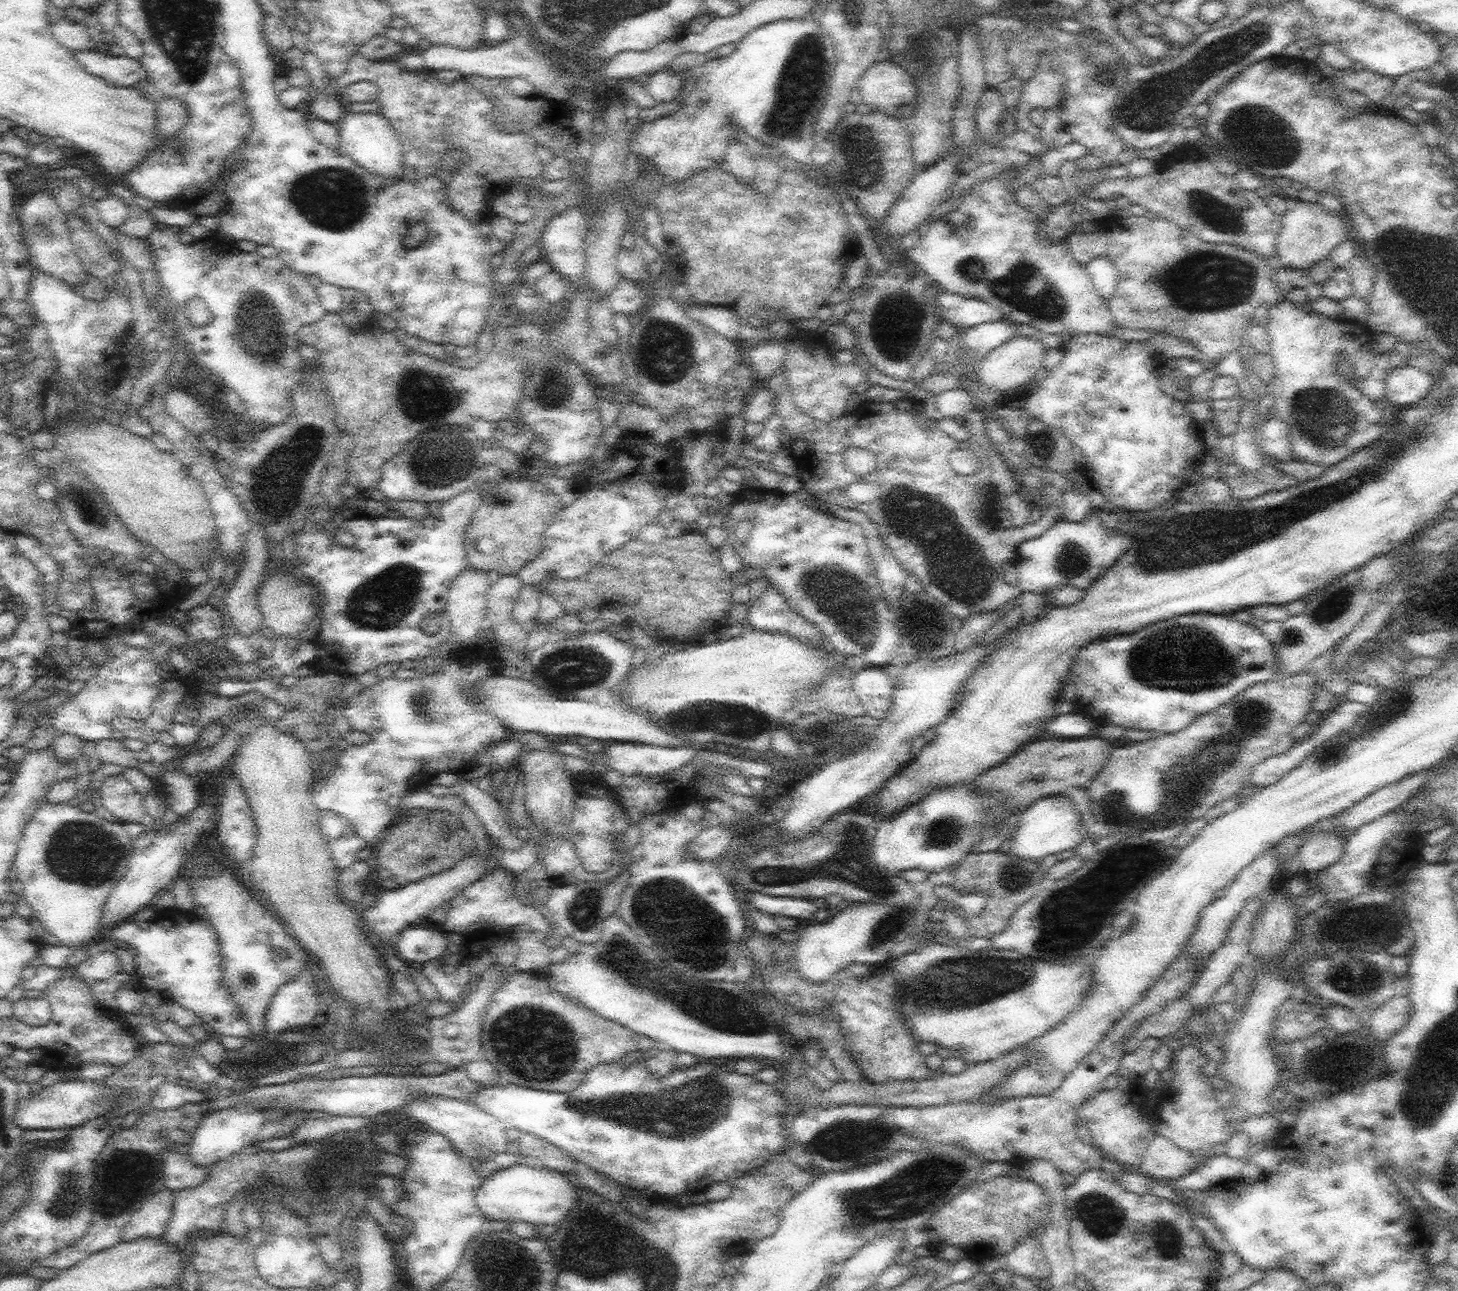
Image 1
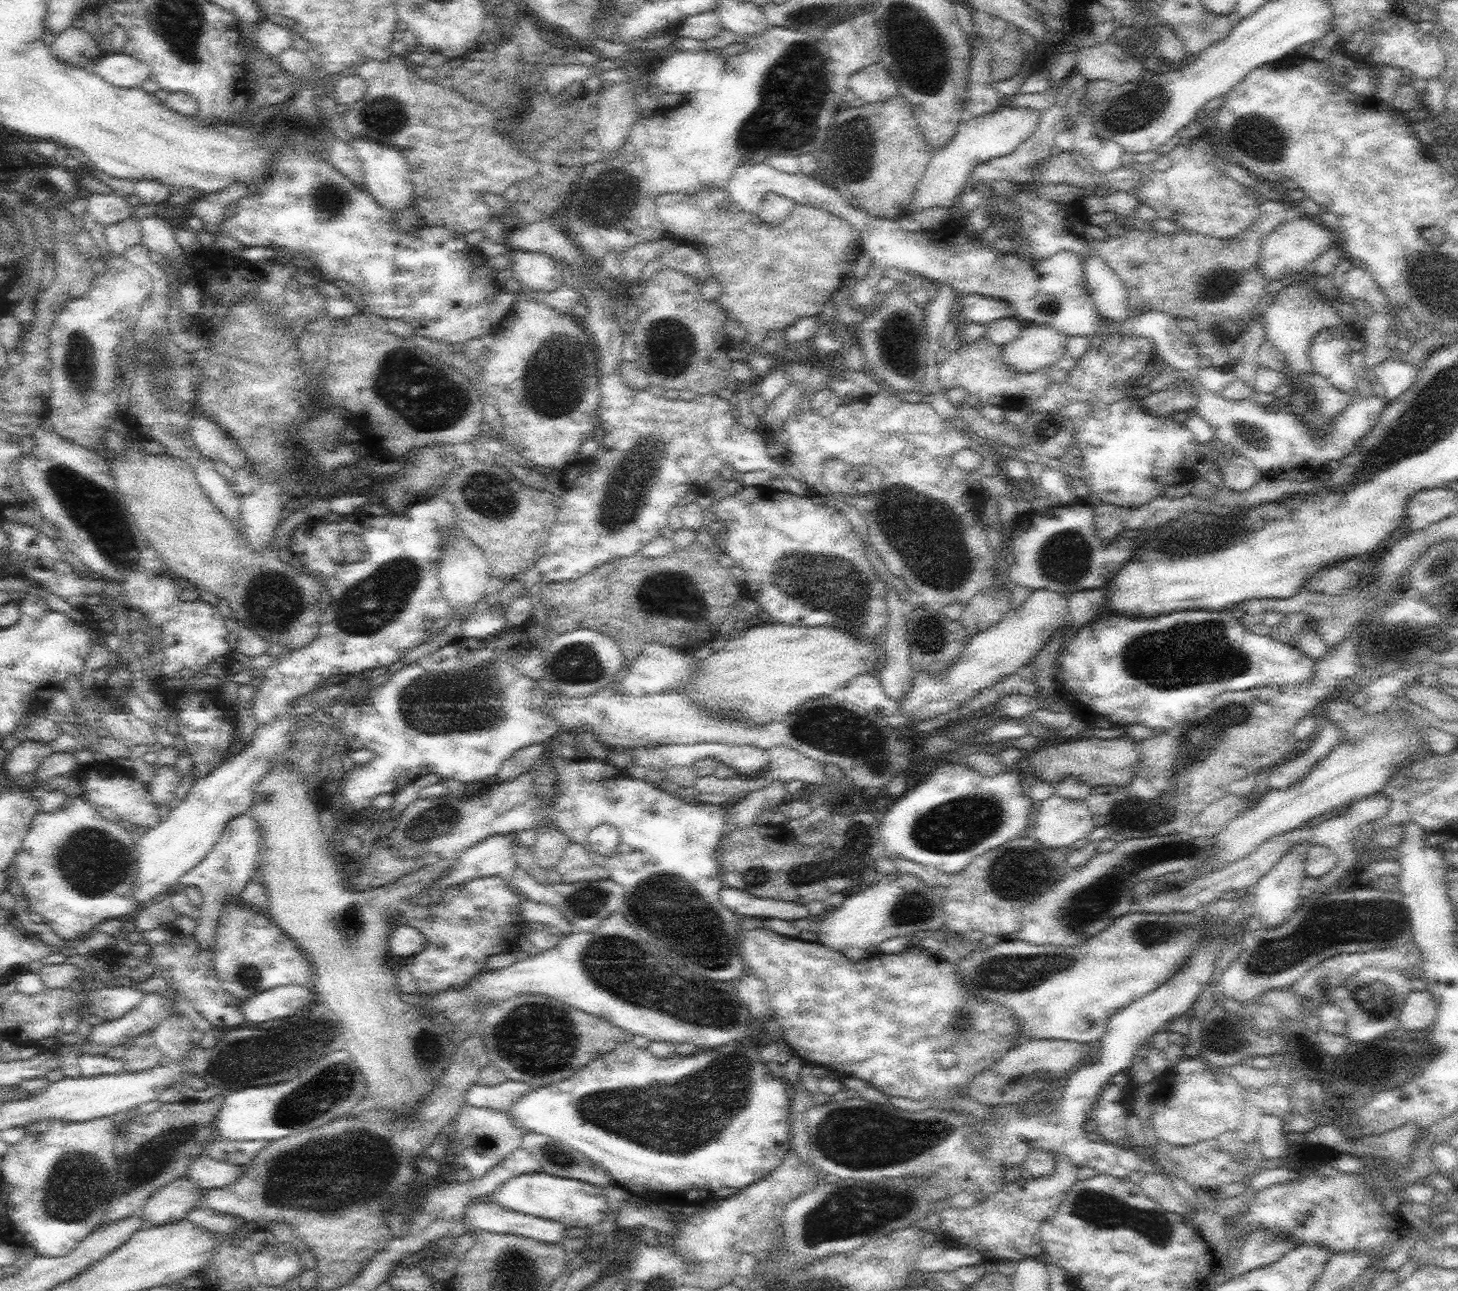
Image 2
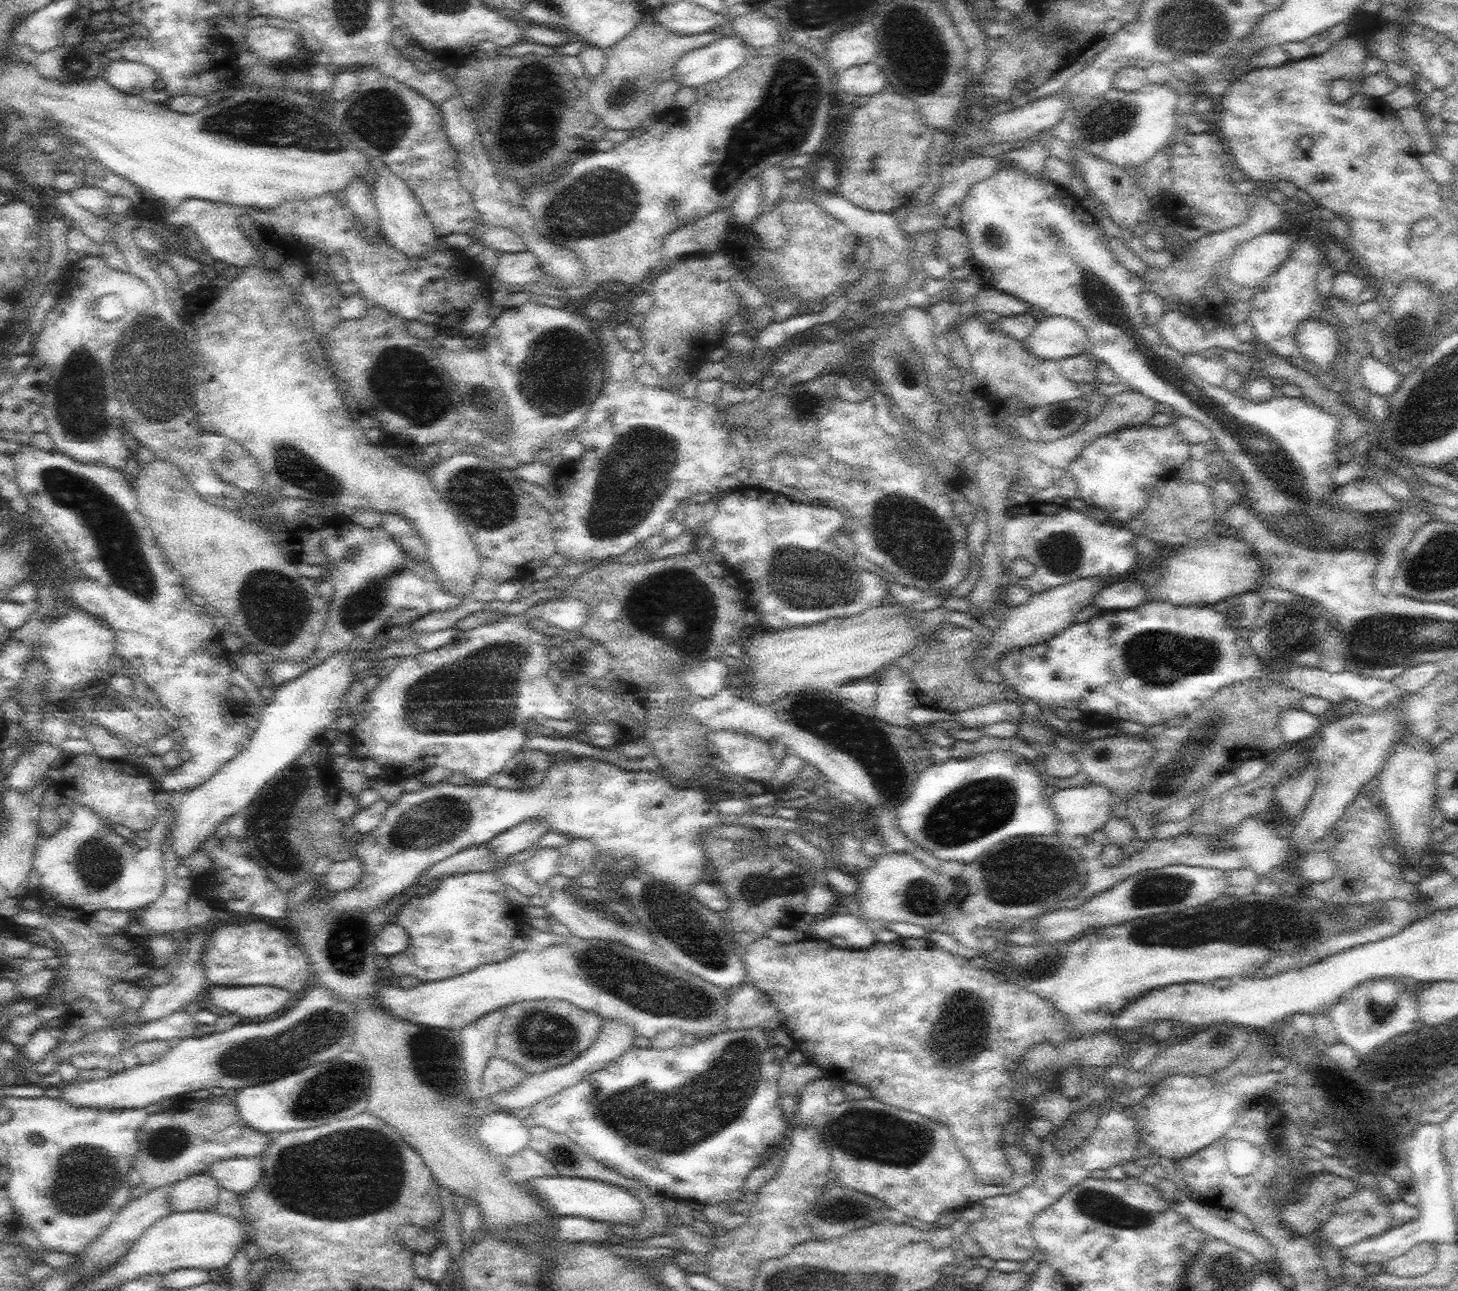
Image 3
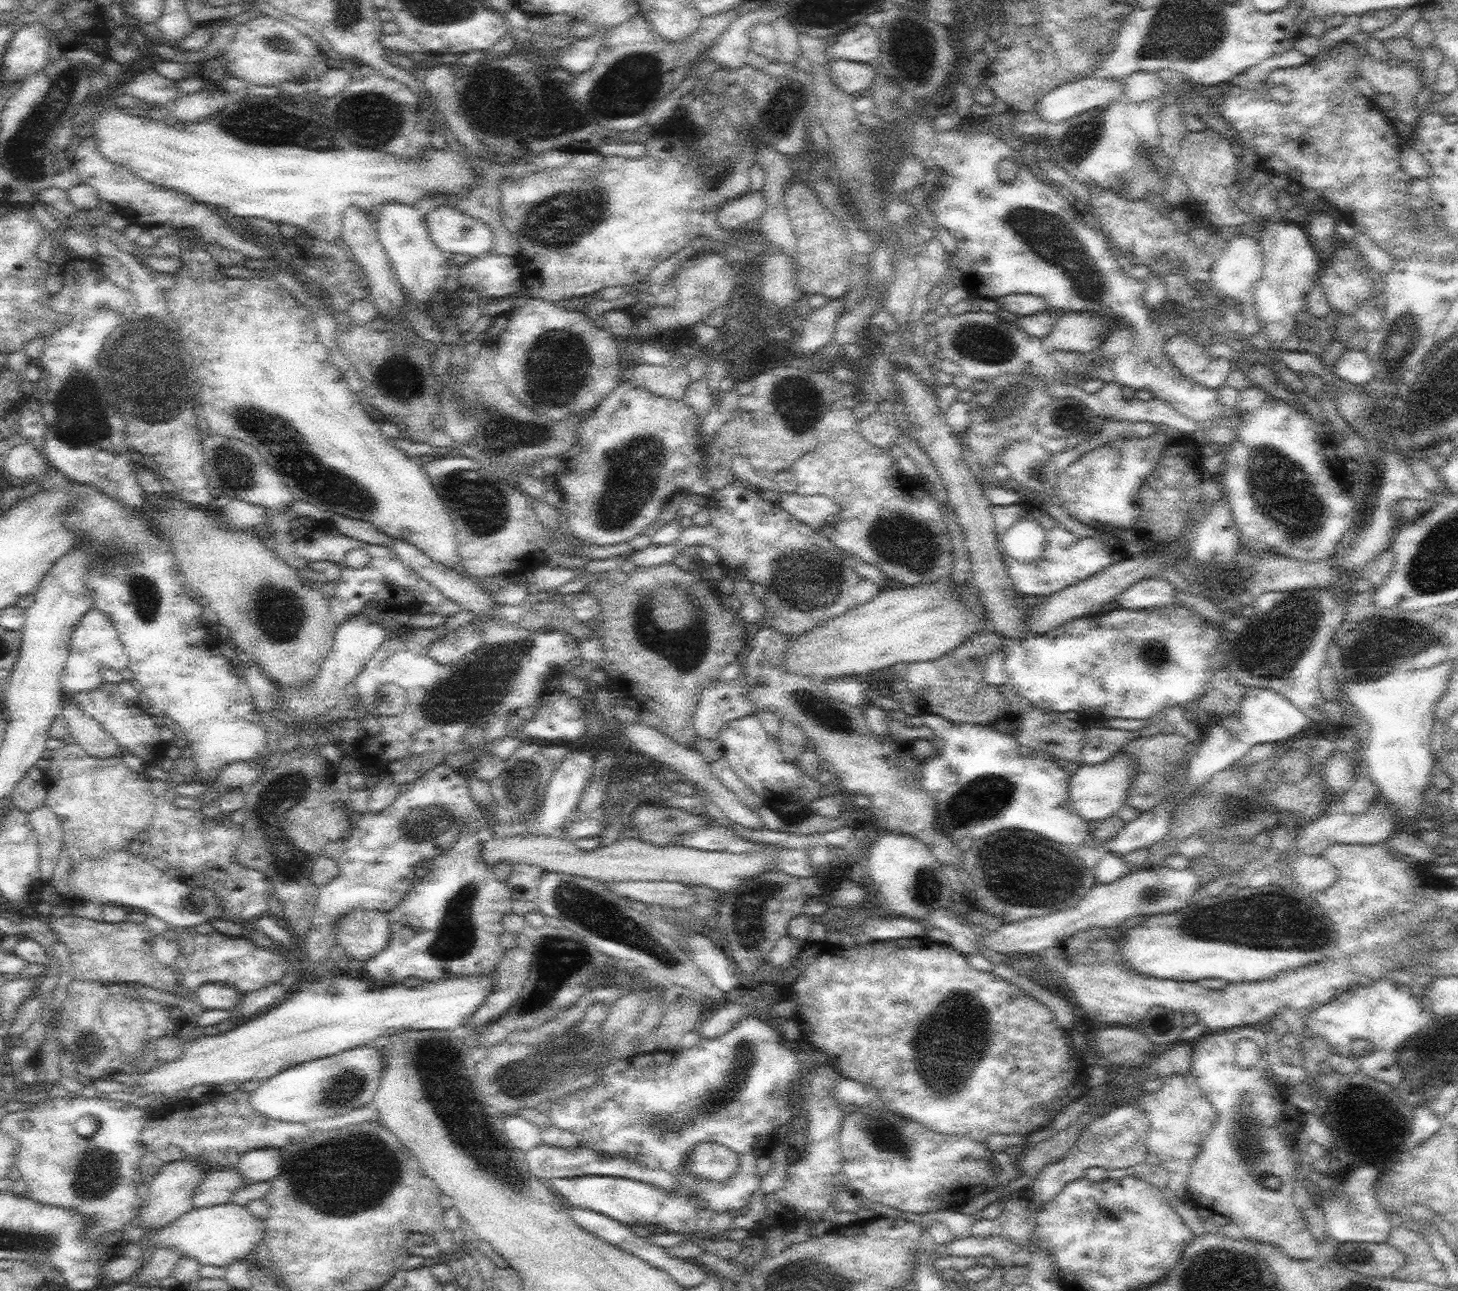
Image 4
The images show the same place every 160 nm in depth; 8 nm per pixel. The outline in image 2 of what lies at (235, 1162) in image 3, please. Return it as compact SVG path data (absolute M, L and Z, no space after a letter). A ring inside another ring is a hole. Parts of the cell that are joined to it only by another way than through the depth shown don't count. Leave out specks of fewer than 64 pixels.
M206 1152L195 1156L187 1169L189 1171L182 1177L204 1190L229 1187L243 1175L243 1166L221 1162L211 1158Z

